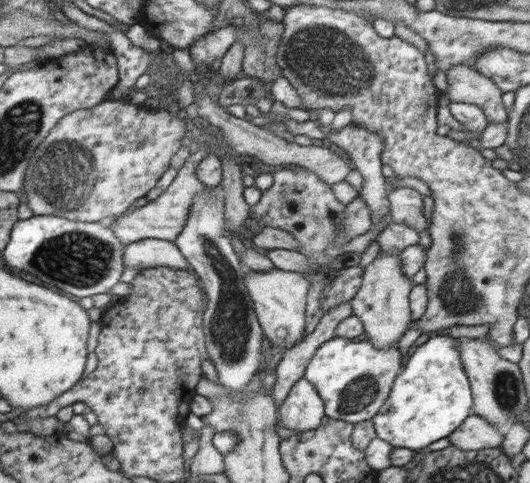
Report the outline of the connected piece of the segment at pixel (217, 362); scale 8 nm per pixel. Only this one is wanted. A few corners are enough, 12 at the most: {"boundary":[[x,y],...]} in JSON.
{"boundary":[[222,188],[193,197],[178,246],[206,299],[217,384],[238,391],[262,331],[224,233]]}

